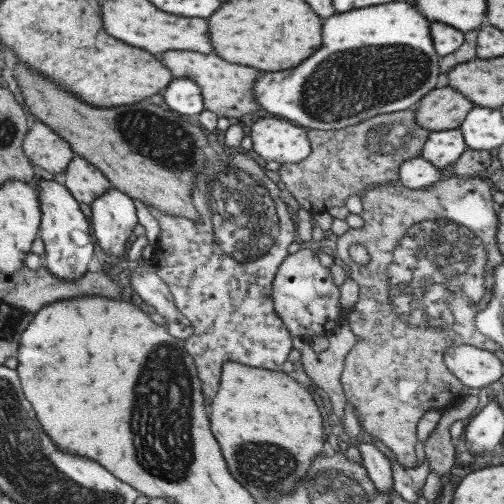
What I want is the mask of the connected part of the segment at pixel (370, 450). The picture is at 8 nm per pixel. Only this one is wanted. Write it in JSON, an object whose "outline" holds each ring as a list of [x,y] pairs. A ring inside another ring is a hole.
{"outline":[[[361,441],[357,445],[362,456],[362,466],[366,468],[368,477],[376,490],[388,496],[394,488],[392,466],[386,456],[373,444]]]}

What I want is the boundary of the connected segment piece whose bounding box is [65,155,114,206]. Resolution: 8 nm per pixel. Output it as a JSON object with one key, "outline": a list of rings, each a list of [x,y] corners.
{"outline":[[[77,155],[65,174],[65,184],[75,197],[91,206],[114,186],[103,170],[82,155]]]}

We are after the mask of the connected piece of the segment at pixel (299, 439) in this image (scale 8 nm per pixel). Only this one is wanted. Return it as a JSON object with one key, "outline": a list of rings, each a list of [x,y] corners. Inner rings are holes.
{"outline":[[[227,362],[224,366],[224,386],[220,388],[218,398],[212,406],[212,424],[216,430],[216,438],[220,438],[224,446],[224,454],[228,464],[232,466],[232,474],[244,482],[252,490],[252,494],[261,502],[266,498],[284,498],[296,494],[300,482],[304,481],[310,472],[312,458],[318,456],[324,448],[324,430],[322,416],[310,392],[286,372],[261,369],[241,362]]]}

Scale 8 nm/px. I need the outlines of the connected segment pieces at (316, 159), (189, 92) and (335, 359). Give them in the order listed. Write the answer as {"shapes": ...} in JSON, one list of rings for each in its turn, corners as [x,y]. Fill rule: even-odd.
{"shapes":[[[[416,107],[388,114],[380,114],[359,125],[339,131],[308,129],[312,141],[312,158],[307,162],[282,162],[276,178],[294,198],[299,207],[316,216],[332,206],[344,206],[351,194],[362,194],[372,183],[399,180],[401,163],[422,157],[424,143],[431,133],[416,126]]],[[[191,78],[174,79],[164,95],[164,103],[192,119],[207,110],[203,88]]],[[[342,324],[338,326],[338,330],[334,330],[334,334],[328,334],[328,339],[328,348],[318,353],[305,338],[293,336],[294,348],[301,352],[300,360],[306,376],[310,376],[322,390],[330,394],[333,410],[342,418],[348,400],[341,383],[341,373],[344,359],[358,337],[352,332],[350,325]]]]}

